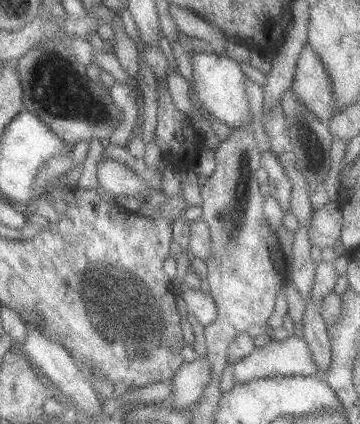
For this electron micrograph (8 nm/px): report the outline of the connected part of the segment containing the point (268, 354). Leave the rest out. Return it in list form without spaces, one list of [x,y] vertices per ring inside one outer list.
[[[290,335],[288,338],[283,338],[282,341],[272,339],[263,346],[254,347],[248,355],[232,364],[233,383],[246,383],[253,379],[288,375],[316,376],[319,380],[324,380],[324,372],[317,371],[311,356],[307,356],[307,351],[302,337]]]

